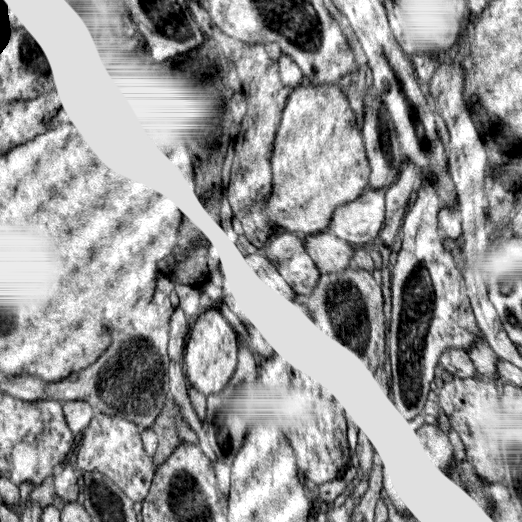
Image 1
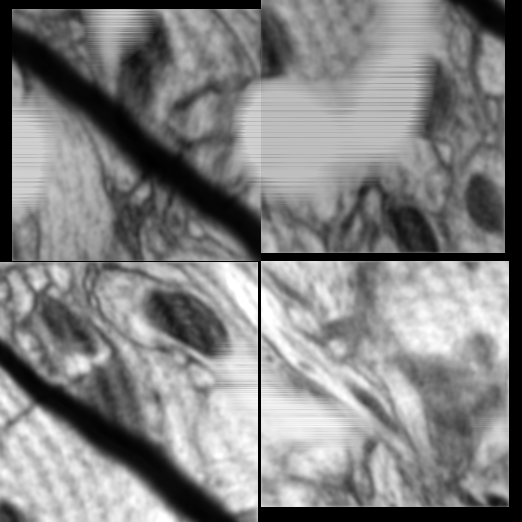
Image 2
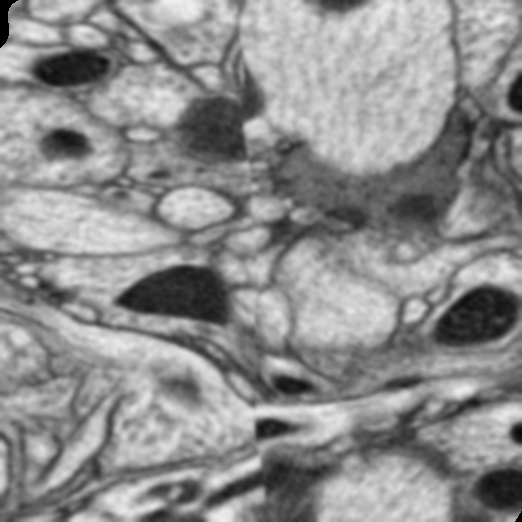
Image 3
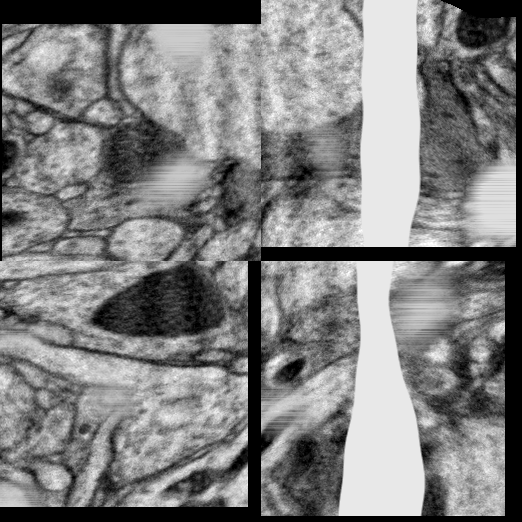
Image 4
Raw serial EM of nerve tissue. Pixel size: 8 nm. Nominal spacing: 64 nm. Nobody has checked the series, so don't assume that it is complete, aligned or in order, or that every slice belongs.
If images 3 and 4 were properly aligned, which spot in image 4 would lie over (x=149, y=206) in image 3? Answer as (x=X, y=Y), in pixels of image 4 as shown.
(x=100, y=251)

